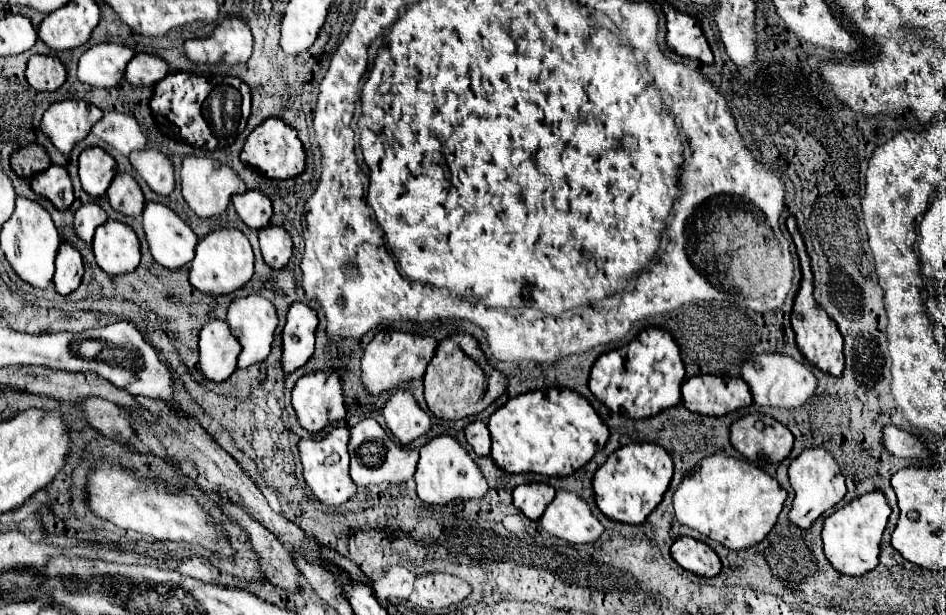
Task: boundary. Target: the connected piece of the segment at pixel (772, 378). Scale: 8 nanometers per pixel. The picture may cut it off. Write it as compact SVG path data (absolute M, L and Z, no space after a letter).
M779 353L759 355L753 361L747 361L741 369L743 381L749 385L753 403L759 407L779 407L779 409L799 409L807 403L807 399L815 393L817 379L809 371L807 365L797 363L791 357L783 357Z

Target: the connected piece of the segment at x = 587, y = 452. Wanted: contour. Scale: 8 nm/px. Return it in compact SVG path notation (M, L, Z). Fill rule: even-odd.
M567 389L529 391L509 399L489 417L491 459L507 473L567 477L581 469L607 443L607 425L595 409Z

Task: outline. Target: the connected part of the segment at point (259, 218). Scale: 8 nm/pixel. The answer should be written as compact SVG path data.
M245 191L243 195L235 195L233 207L239 215L239 219L251 227L251 229L263 229L269 225L269 219L273 215L273 207L267 195L261 191Z

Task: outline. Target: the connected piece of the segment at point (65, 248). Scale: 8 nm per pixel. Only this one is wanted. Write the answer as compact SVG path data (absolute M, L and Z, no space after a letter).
M63 243L59 247L59 255L55 259L55 265L57 265L57 271L53 277L55 291L59 295L73 293L79 287L81 277L83 277L83 259L81 259L79 251L73 245Z

